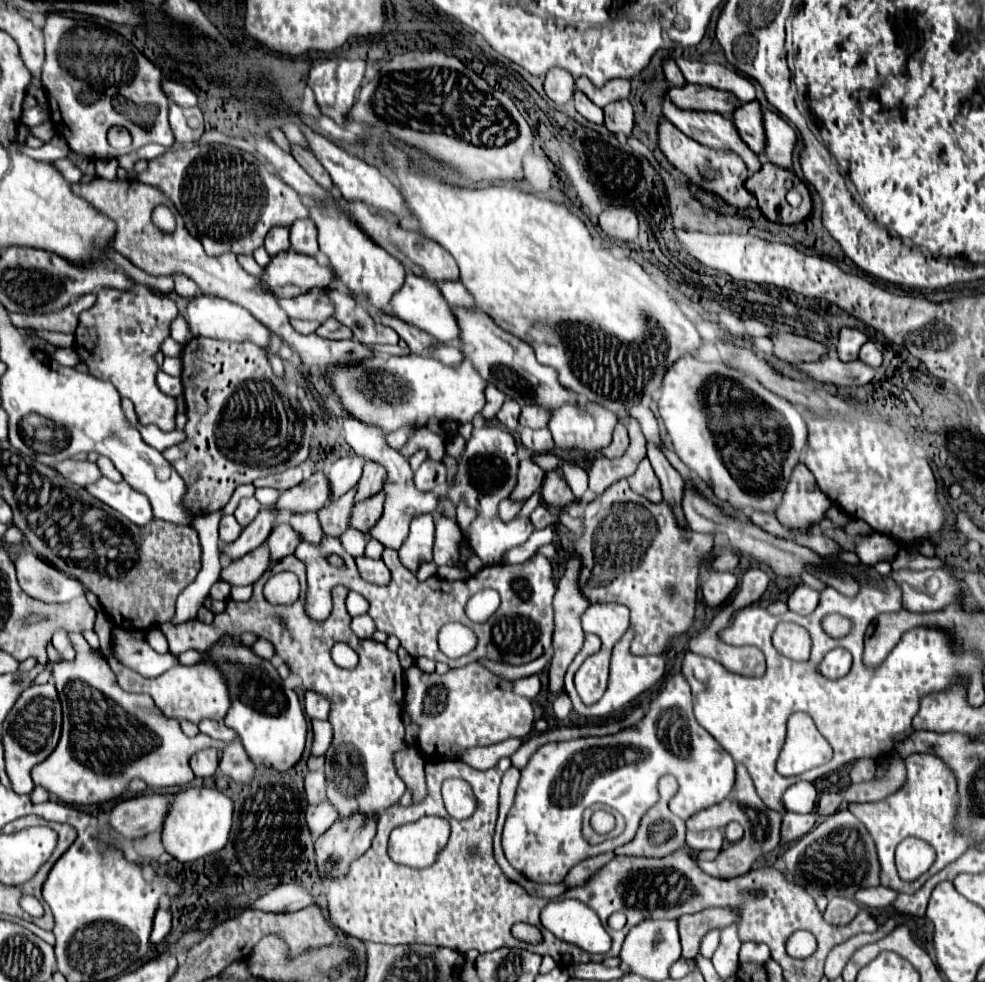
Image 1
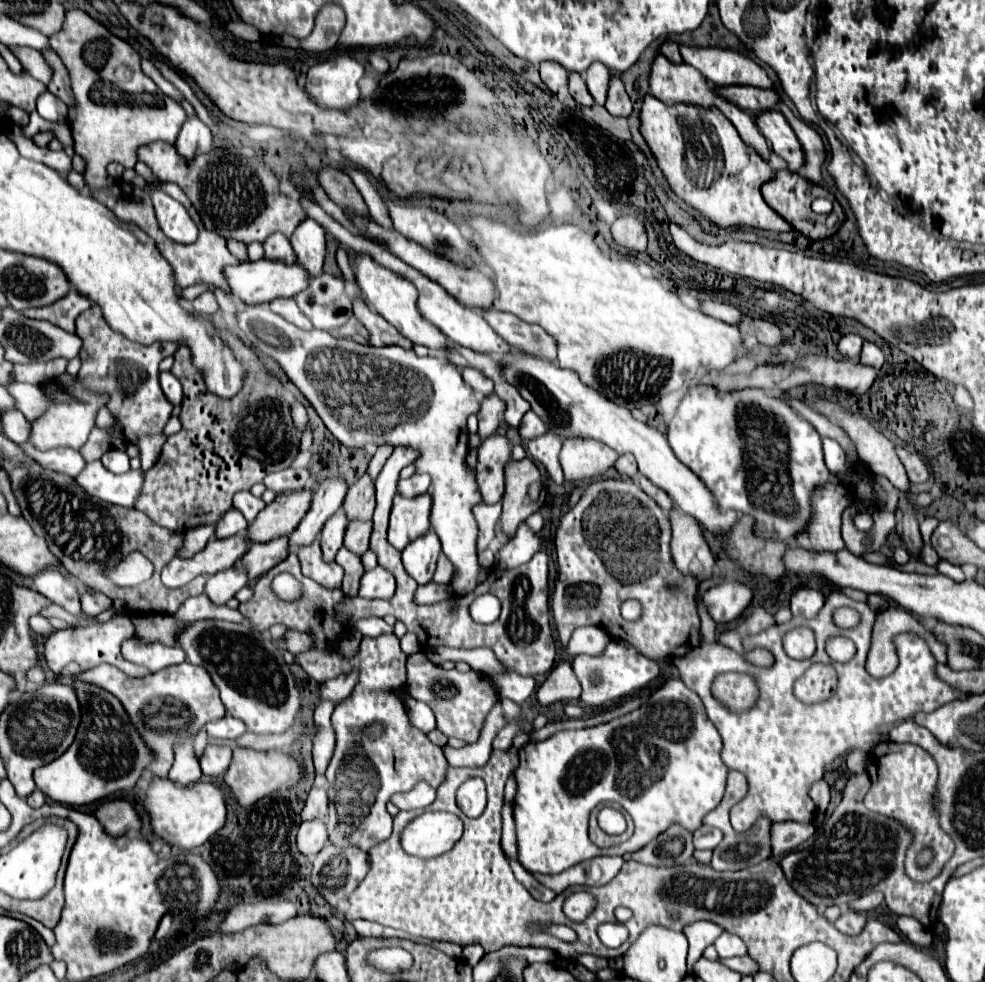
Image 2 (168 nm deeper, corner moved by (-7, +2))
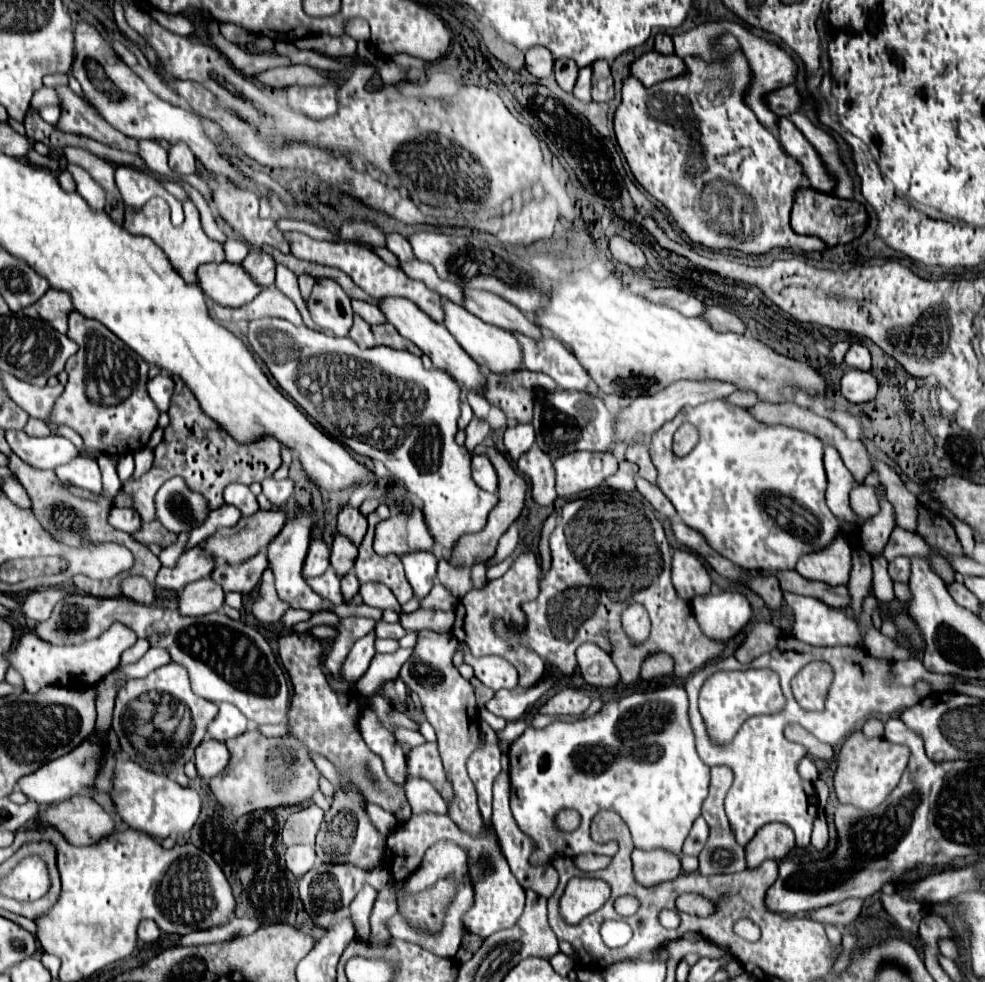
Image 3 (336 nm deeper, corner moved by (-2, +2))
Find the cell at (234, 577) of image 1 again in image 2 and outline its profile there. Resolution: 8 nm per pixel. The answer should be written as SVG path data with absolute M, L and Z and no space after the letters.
M242 566L240 568L228 568L224 572L216 572L216 574L208 576L206 594L214 604L226 604L244 586L248 586L246 568L242 568Z

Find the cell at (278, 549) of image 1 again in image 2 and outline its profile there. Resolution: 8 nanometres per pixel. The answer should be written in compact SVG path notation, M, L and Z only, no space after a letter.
M288 536L270 540L268 544L252 544L250 550L244 554L244 558L240 560L242 566L248 570L250 582L254 582L256 578L260 578L260 574L268 572L270 568L286 560L288 550L290 550Z

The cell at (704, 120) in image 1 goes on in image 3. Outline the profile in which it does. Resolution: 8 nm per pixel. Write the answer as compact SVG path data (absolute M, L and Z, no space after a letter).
M655 50L645 52L641 58L637 58L631 64L631 74L635 78L639 78L645 86L653 86L657 82L675 78L679 74L685 72L685 64L679 56L671 54L671 56L663 56Z

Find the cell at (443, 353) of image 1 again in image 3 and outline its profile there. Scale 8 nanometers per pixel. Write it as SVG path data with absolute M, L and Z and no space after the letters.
M469 392L469 394L467 394L467 400L469 400L469 406L471 406L473 412L475 412L475 418L485 420L485 418L487 418L487 412L489 412L489 404L487 404L485 396L481 396L479 392Z

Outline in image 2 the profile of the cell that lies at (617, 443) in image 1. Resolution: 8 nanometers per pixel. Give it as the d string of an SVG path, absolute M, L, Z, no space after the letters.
M624 454L624 456L620 456L618 460L616 460L616 464L614 464L614 468L618 470L618 474L622 474L622 476L636 476L638 474L638 468L636 468L636 460L634 460L634 456L632 454Z

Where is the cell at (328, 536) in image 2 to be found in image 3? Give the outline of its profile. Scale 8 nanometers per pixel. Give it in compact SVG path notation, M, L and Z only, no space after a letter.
M311 540L307 560L303 562L303 578L321 576L329 568L329 546L323 540Z

